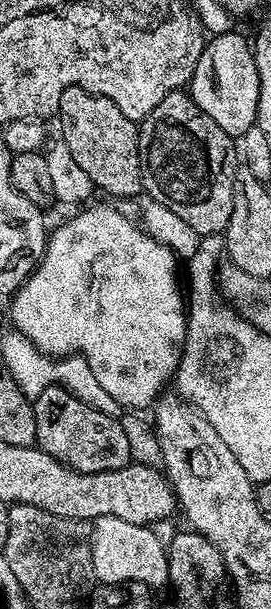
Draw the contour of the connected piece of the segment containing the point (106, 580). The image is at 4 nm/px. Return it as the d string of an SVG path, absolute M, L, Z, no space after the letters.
M116 515L98 517L90 526L93 580L100 585L165 586L169 579L167 546L151 526L127 523Z

